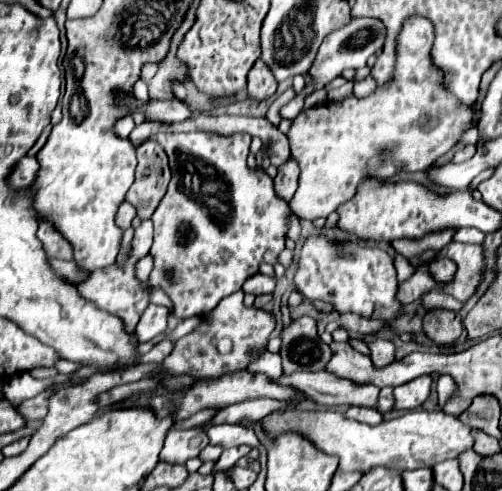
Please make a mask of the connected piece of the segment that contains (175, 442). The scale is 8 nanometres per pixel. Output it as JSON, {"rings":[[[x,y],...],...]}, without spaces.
{"rings":[[[172,429],[164,441],[164,449],[160,453],[162,461],[186,463],[188,459],[200,455],[206,447],[208,435],[204,429]]]}

